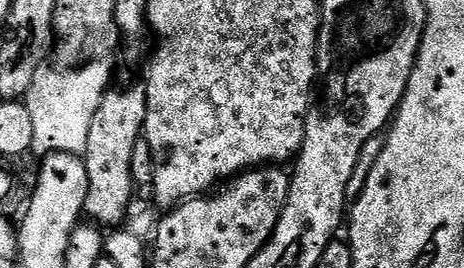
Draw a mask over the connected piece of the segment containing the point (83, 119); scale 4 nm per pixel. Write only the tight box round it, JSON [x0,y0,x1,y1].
[24,60,111,156]

